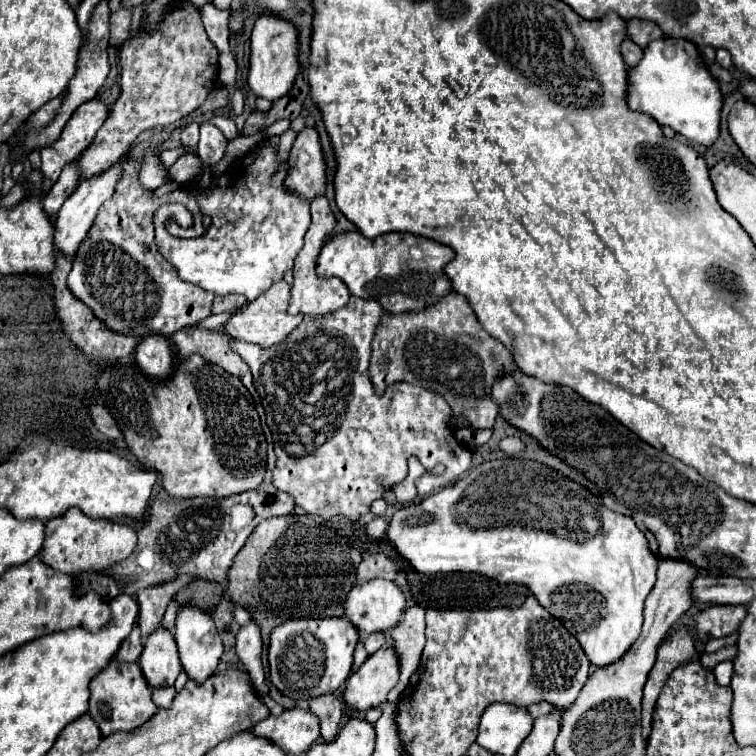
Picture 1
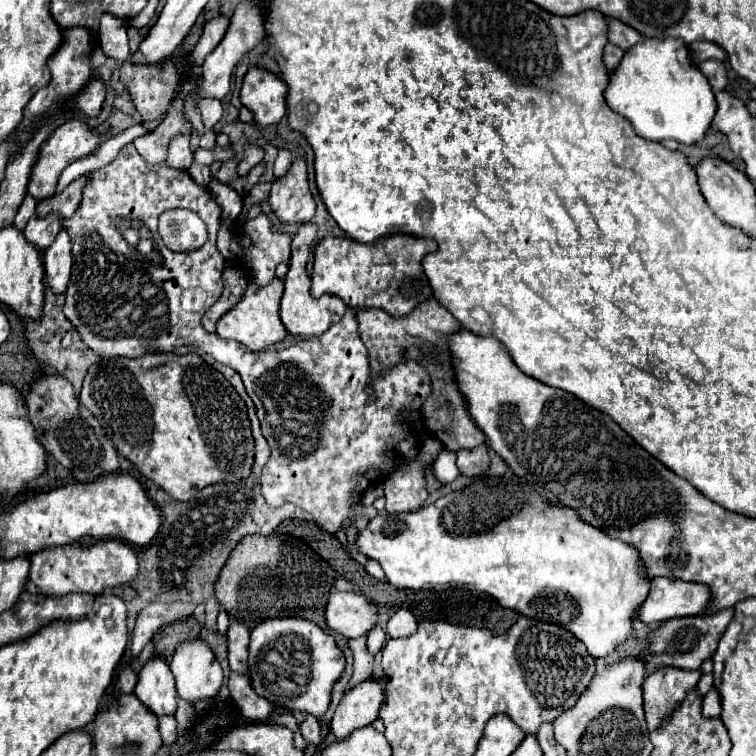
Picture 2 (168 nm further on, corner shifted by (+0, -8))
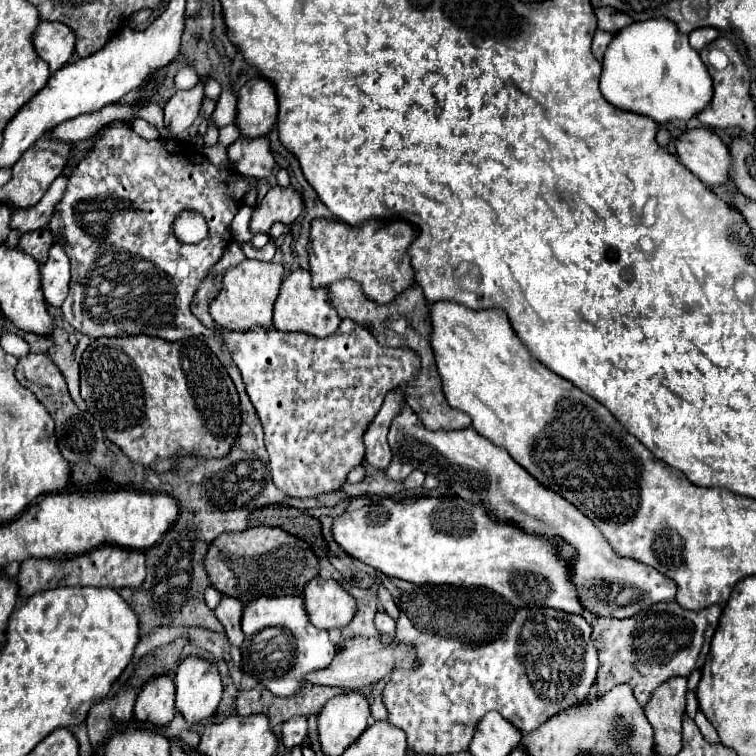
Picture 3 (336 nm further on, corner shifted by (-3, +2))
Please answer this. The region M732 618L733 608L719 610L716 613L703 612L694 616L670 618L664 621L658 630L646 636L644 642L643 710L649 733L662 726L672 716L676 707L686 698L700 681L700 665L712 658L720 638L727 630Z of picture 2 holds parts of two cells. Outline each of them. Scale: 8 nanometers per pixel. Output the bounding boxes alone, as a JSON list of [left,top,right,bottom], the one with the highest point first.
[[641,608,734,677],[643,667,701,733]]

